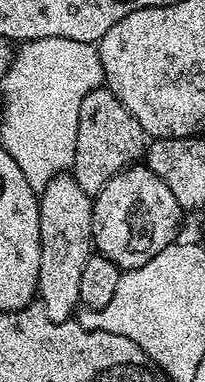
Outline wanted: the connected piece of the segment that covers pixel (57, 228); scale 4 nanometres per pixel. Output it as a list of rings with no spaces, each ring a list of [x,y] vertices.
[[[72,174],[57,176],[43,187],[39,195],[41,216],[39,217],[39,281],[37,299],[47,313],[47,317],[56,323],[67,323],[74,318],[73,310],[78,310],[79,281],[83,277],[83,265],[87,265],[93,245],[93,199],[79,189]]]

